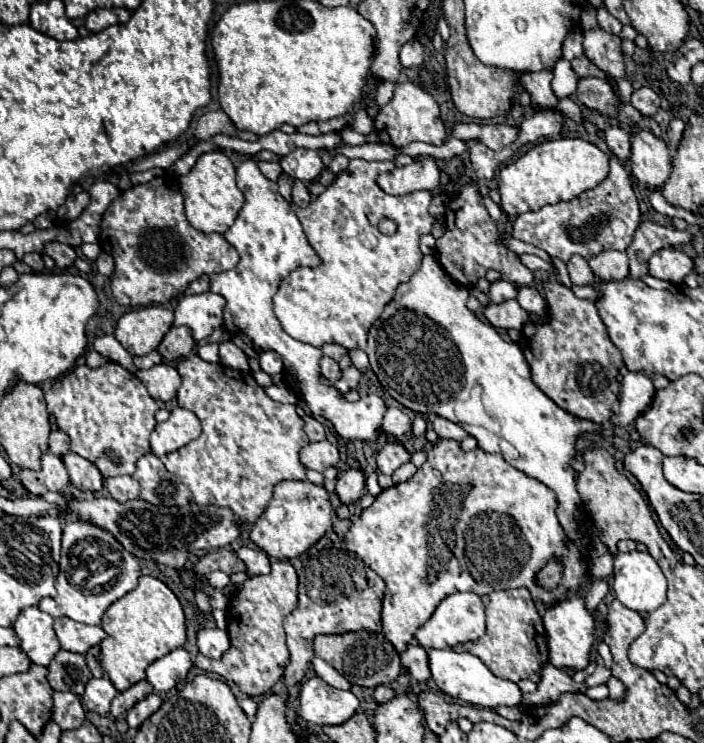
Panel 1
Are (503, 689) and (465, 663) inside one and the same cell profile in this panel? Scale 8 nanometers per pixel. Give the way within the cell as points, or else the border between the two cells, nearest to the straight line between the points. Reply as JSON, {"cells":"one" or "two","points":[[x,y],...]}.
{"cells":"one","points":[[482,680]]}

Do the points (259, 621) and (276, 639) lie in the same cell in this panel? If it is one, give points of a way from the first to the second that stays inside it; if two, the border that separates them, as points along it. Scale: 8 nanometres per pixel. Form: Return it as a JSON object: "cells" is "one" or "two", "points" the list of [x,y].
{"cells":"one","points":[[270,628]]}

